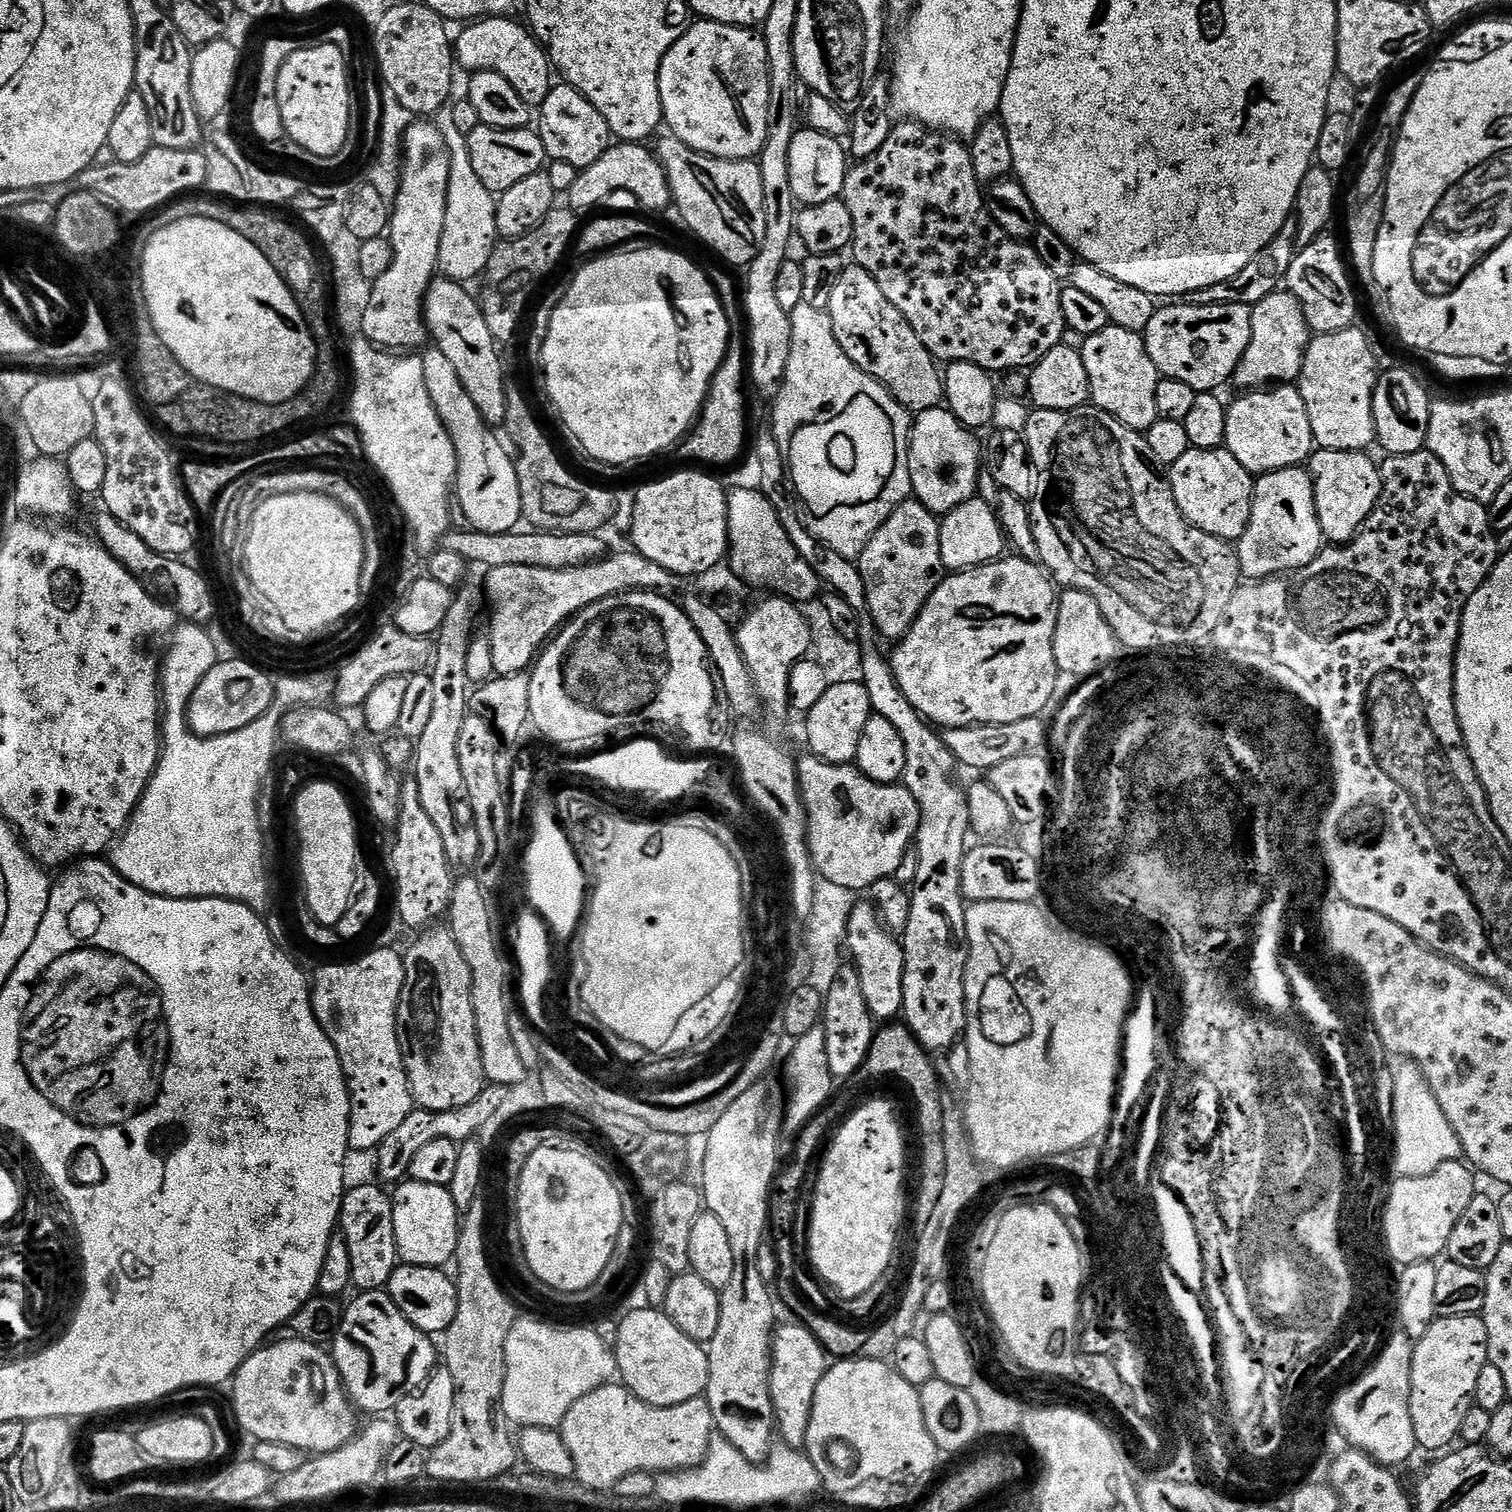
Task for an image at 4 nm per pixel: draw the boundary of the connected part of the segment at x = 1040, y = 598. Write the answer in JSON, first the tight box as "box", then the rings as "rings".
{"box":[890,554,1058,728],"rings":[[[1012,554],[1007,558],[991,560],[977,568],[965,568],[962,572],[952,572],[945,575],[934,594],[922,606],[918,618],[910,626],[910,630],[895,645],[890,652],[892,673],[910,706],[918,710],[925,720],[933,725],[945,728],[965,728],[975,724],[1005,724],[1006,722],[1022,722],[1022,718],[1040,716],[1043,708],[1052,700],[1056,692],[1056,676],[1058,669],[1054,658],[1054,630],[1056,629],[1056,605],[1058,603],[1058,588],[1046,575],[1045,569],[1039,563],[1023,560],[1021,556]]]}

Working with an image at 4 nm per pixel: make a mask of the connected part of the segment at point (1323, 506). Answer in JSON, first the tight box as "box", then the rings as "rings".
{"box":[1310,448,1384,546],"rings":[[[1320,448],[1310,457],[1310,471],[1316,485],[1316,513],[1329,545],[1339,546],[1354,539],[1366,518],[1376,509],[1384,482],[1380,478],[1380,464],[1368,455],[1367,451],[1343,452]]]}

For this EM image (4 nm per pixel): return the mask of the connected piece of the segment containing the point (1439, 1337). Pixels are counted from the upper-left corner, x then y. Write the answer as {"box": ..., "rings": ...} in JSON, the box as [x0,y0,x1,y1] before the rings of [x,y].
{"box":[1410,1315,1487,1453],"rings":[[[1479,1315],[1441,1316],[1433,1322],[1430,1330],[1426,1330],[1426,1334],[1422,1334],[1420,1340],[1415,1341],[1410,1374],[1410,1418],[1414,1422],[1414,1438],[1421,1449],[1439,1453],[1457,1443],[1462,1422],[1466,1418],[1466,1410],[1470,1410],[1474,1403],[1474,1386],[1478,1383],[1482,1366],[1487,1364],[1486,1326]]]}

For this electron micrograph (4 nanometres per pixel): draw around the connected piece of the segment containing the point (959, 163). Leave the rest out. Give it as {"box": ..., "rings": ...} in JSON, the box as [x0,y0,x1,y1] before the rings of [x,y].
{"box":[842,119,1066,374],"rings":[[[905,119],[900,123],[893,127],[890,138],[886,138],[878,154],[870,154],[870,158],[865,160],[856,160],[845,174],[842,199],[846,210],[850,210],[850,218],[854,218],[850,252],[856,255],[855,263],[862,270],[866,270],[866,274],[870,274],[874,282],[878,282],[878,290],[882,290],[882,294],[886,294],[886,299],[898,309],[902,318],[910,322],[922,346],[926,346],[926,350],[931,356],[935,356],[937,361],[945,365],[974,363],[991,374],[1008,372],[1011,368],[1032,369],[1042,358],[1046,358],[1046,354],[1050,354],[1050,350],[1054,350],[1054,346],[1058,346],[1066,335],[1062,314],[1062,281],[1054,278],[1053,272],[1044,265],[1042,258],[1038,258],[1031,243],[1015,240],[1013,236],[1006,234],[1006,230],[1002,230],[1002,226],[998,226],[998,222],[994,222],[988,209],[985,189],[981,180],[974,174],[971,147],[963,139],[941,134],[925,124],[919,124],[917,120]]]}

